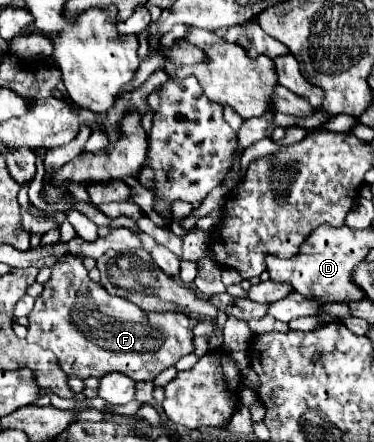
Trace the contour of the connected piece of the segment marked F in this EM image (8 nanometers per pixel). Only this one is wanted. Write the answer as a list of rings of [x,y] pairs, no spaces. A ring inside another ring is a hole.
[[[66,253],[56,265],[50,269],[50,279],[44,283],[44,291],[38,295],[34,309],[30,311],[28,319],[28,341],[44,345],[52,349],[60,361],[60,367],[66,375],[76,375],[80,379],[88,377],[102,377],[104,373],[124,373],[134,381],[152,381],[160,371],[172,367],[180,357],[194,351],[194,333],[196,319],[178,313],[178,311],[156,311],[152,313],[152,321],[148,313],[142,311],[138,305],[110,295],[100,283],[88,279],[88,271],[82,265],[82,259],[76,255]]]

